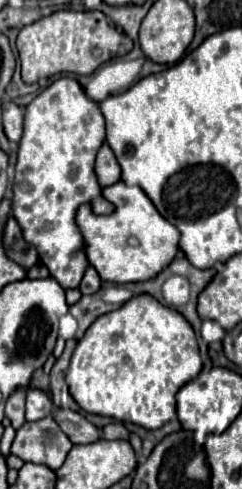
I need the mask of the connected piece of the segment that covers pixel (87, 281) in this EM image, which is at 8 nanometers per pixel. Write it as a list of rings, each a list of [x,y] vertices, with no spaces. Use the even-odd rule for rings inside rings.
[[[87,267],[85,275],[83,275],[83,281],[79,285],[79,291],[85,293],[85,295],[91,295],[91,293],[97,293],[99,289],[101,289],[101,277],[99,277],[99,273],[93,267]]]

